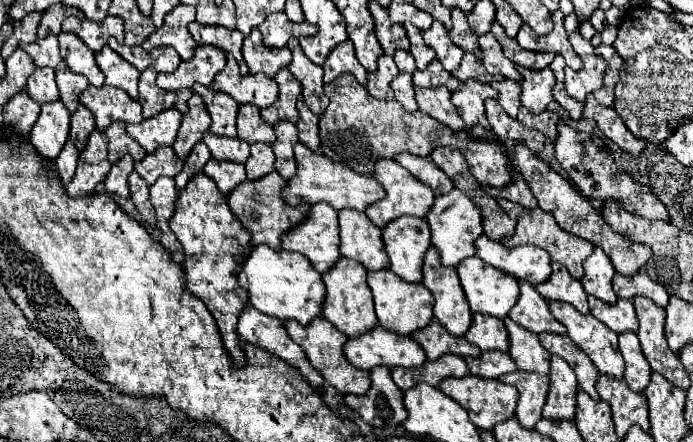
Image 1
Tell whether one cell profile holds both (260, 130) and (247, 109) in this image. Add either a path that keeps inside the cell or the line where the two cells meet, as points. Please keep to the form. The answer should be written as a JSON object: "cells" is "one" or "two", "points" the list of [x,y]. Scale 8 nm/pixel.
{"cells":"one","points":[[256,135],[250,135]]}

